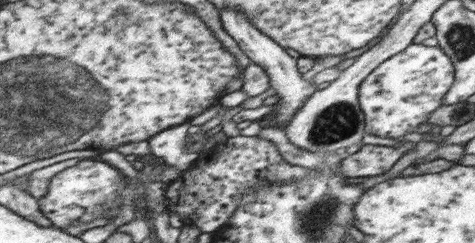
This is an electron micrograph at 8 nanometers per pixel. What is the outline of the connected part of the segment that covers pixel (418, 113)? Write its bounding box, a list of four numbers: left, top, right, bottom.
[359,44,456,139]

